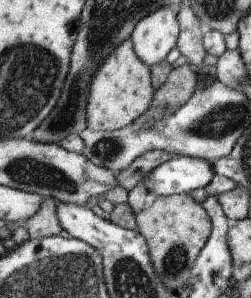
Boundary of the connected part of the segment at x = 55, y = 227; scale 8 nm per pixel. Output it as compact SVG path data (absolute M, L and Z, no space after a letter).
M52 196L43 197L40 208L24 220L24 228L29 239L58 235L61 231L56 215L56 202Z

